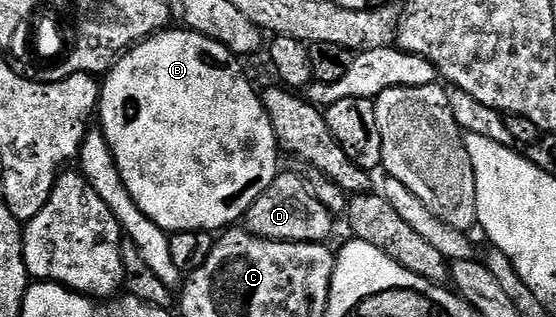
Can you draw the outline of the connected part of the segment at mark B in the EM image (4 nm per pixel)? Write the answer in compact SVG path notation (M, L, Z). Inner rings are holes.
M185 27L167 28L165 31L155 33L144 41L139 41L133 49L122 54L118 58L117 65L105 74L100 85L100 100L96 110L100 130L105 134L107 143L111 147L111 153L115 157L116 167L119 168L120 178L128 189L128 194L139 205L140 211L144 213L166 233L179 233L180 231L208 231L217 234L231 227L237 226L245 218L246 213L268 191L270 184L278 178L280 166L280 146L276 135L272 131L272 123L262 106L262 98L259 90L254 90L252 82L246 78L242 70L243 62L235 57L230 50L224 48L220 43L208 39L203 33L192 33Z

